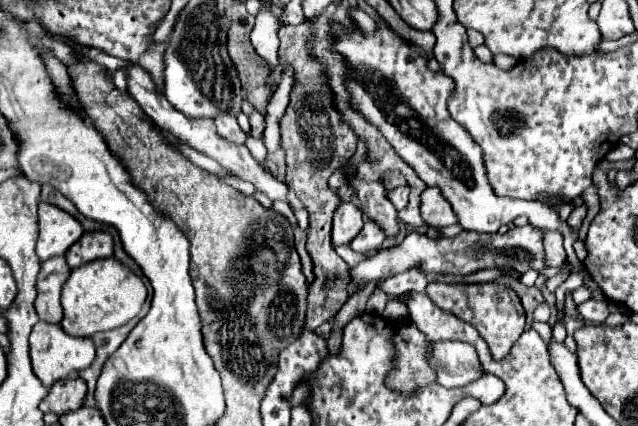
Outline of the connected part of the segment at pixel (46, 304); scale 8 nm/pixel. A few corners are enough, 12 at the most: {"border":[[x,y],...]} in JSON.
{"border":[[63,256],[41,264],[35,310],[41,320],[63,318],[61,288],[69,278]]}

